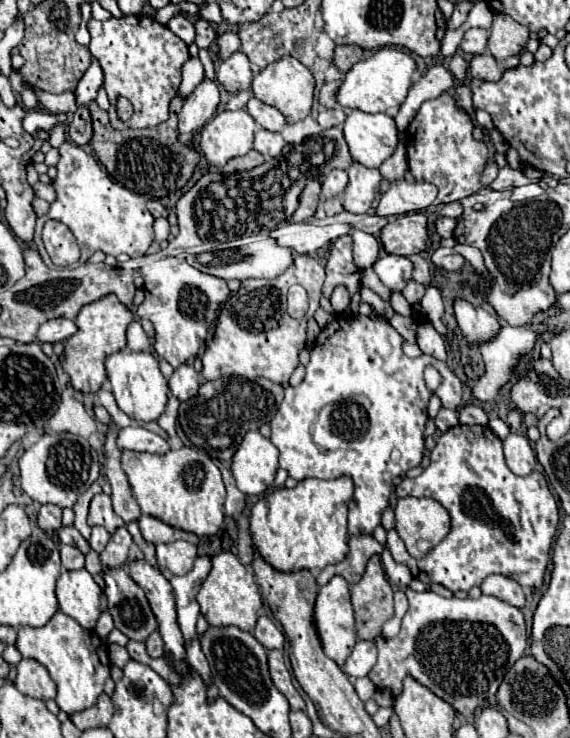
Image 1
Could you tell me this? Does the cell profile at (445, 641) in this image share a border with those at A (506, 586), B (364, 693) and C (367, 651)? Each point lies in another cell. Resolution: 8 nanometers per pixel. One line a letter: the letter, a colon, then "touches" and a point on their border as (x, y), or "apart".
A: touches (503, 600)
B: touches (371, 682)
C: touches (376, 657)

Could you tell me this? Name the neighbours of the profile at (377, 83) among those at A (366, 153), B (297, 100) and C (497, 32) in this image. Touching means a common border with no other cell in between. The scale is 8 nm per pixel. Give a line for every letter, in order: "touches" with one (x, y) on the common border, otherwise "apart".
A: touches (370, 112)
B: apart
C: apart

